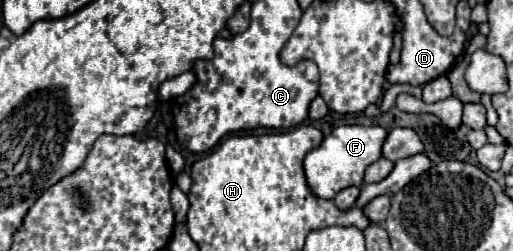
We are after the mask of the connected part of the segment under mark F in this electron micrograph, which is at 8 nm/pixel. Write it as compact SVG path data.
M341 125L331 131L329 137L323 139L319 149L313 149L305 157L305 177L311 187L311 191L317 197L323 199L333 199L341 189L357 185L363 185L363 175L365 169L375 163L381 157L383 143L387 139L389 131L379 125Z

